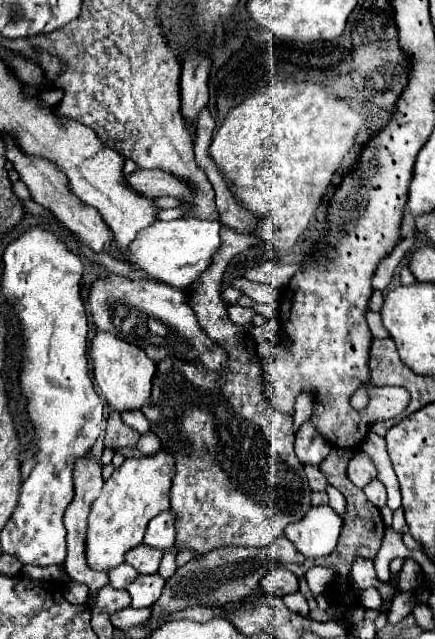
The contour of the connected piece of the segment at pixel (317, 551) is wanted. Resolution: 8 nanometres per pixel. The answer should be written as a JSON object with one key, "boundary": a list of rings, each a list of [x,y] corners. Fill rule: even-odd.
{"boundary":[[[312,507],[310,513],[286,527],[286,537],[308,559],[328,557],[338,543],[342,519],[330,507]]]}

